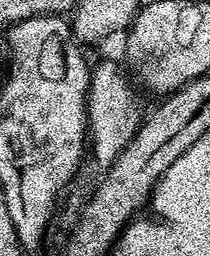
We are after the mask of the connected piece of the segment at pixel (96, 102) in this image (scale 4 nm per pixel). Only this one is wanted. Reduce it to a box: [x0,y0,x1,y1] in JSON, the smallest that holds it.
[86,60,142,170]

